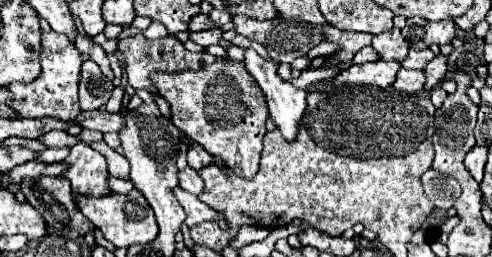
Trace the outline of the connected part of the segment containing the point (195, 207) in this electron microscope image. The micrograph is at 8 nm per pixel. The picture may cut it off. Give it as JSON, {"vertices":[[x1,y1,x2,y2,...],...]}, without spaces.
{"vertices":[[175,187,175,197,177,197,177,201,181,203,181,207,185,209,185,215,187,215,187,217,185,217,185,223,187,223,189,227,199,225,199,223,203,223,203,221,217,221,219,227,223,227,223,229,227,227,223,215,217,213,215,209,207,207,205,203,201,203,199,197,183,191,181,187]]}

